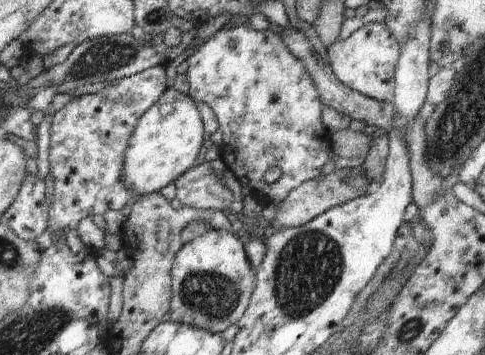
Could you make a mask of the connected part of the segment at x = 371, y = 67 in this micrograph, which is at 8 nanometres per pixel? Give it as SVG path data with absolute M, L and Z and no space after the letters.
M384 21L364 24L344 39L334 40L325 50L329 68L340 83L376 101L392 101L399 45L390 35Z

